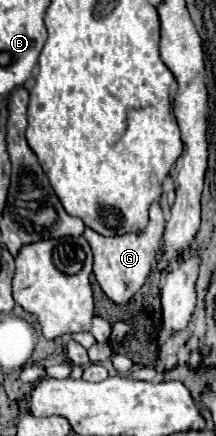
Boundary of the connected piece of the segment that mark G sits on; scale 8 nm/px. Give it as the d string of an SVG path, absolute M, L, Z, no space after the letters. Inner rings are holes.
M152 203L150 207L150 221L144 229L144 235L116 235L116 237L104 237L92 229L84 231L86 241L92 247L94 253L94 275L106 297L118 305L128 303L128 299L134 297L134 293L144 285L146 277L152 271L152 261L156 259L156 251L160 249L162 243L162 233L164 233L164 215L158 203Z

